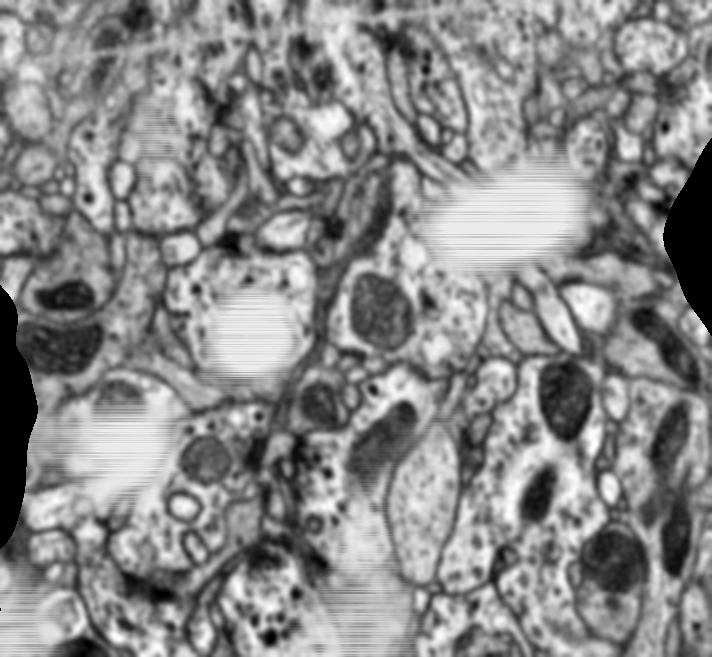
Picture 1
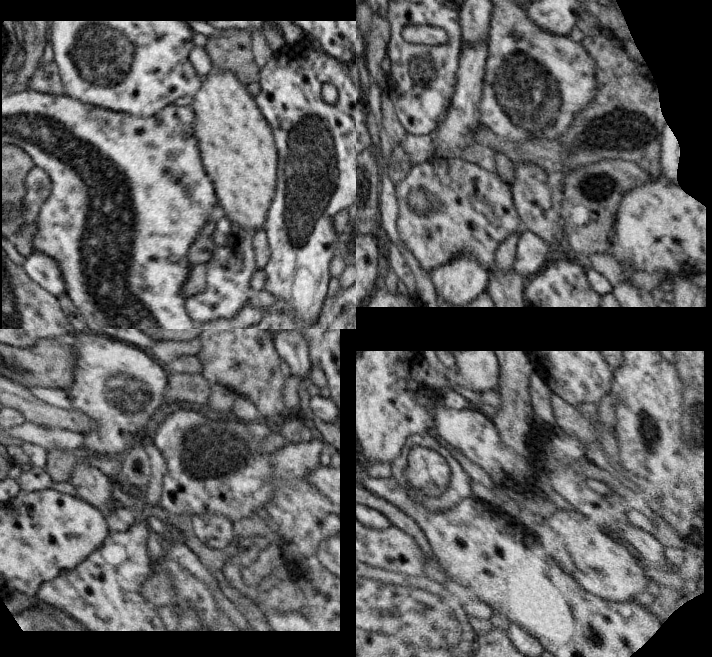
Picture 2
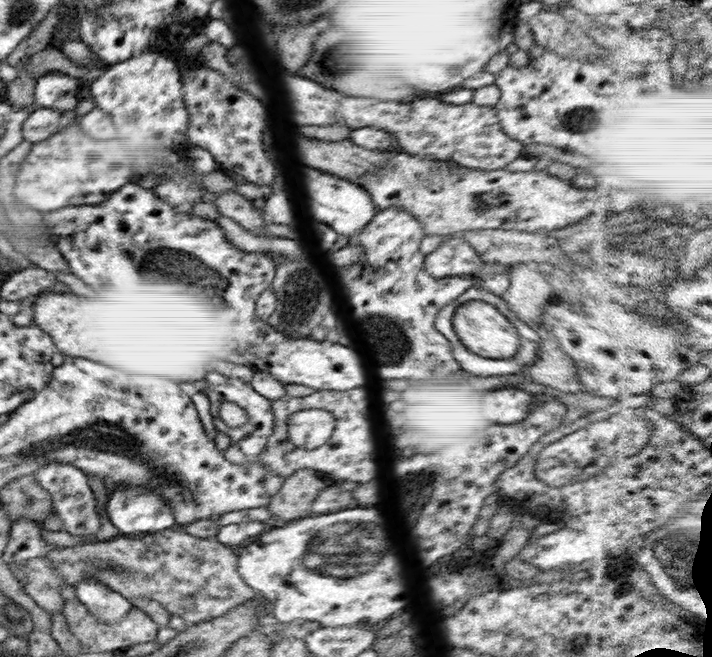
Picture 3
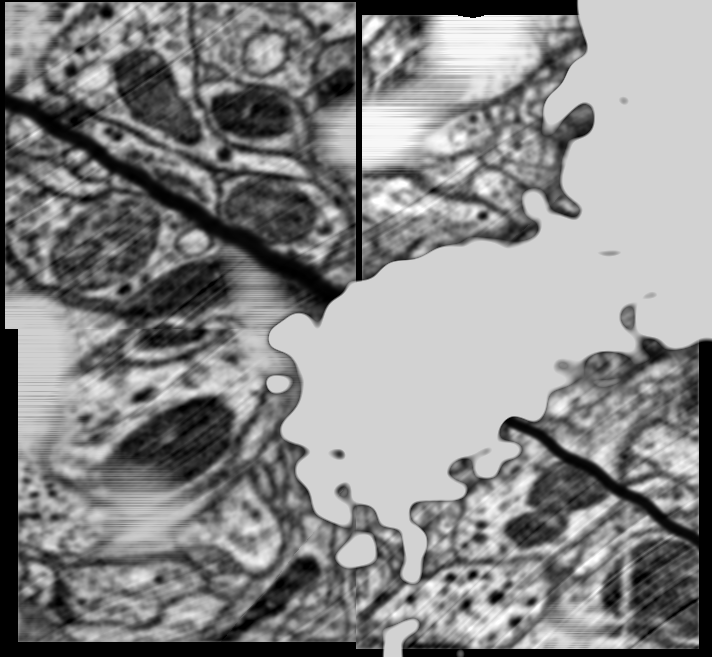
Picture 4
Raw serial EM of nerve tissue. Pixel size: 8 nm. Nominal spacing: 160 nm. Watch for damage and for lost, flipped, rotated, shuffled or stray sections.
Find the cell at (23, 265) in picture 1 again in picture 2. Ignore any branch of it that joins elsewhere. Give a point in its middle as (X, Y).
(674, 156)

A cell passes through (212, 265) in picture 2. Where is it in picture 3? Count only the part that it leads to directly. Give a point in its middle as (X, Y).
(252, 438)

